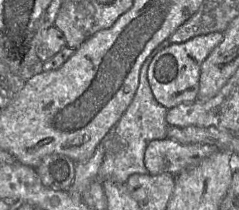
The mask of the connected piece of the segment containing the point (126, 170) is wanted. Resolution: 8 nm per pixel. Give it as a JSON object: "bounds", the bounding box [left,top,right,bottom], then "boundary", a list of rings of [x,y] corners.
{"bounds":[98,57,169,184],"boundary":[[[148,57],[141,67],[139,86],[135,96],[114,127],[115,142],[122,144],[122,149],[112,155],[107,155],[99,168],[98,180],[109,180],[125,184],[133,174],[148,174],[144,163],[145,150],[148,144],[154,140],[166,139],[169,124],[166,121],[167,109],[160,105],[153,96],[148,82],[148,67],[153,57]]]}

